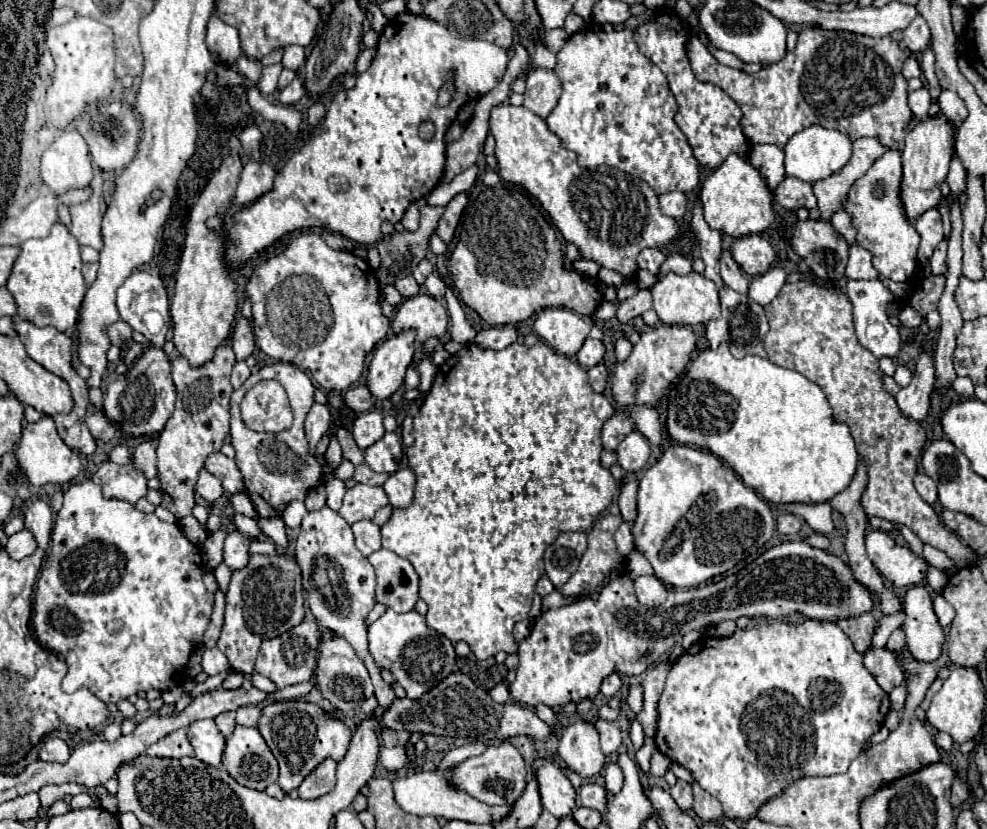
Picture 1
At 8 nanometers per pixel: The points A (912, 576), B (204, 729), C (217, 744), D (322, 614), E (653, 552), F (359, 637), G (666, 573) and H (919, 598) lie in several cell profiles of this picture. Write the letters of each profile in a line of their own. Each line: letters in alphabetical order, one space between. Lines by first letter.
A
B C
D F
E G
H

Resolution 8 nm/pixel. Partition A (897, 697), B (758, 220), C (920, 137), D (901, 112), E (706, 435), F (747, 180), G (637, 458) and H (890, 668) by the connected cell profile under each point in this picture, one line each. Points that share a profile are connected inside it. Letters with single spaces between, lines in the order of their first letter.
A
B F
C
D
E
G
H

